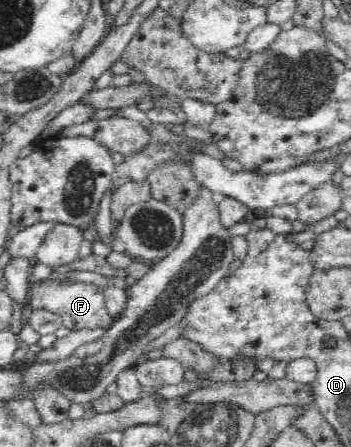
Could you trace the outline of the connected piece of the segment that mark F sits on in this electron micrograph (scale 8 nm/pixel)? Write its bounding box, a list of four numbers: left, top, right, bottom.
[29,276,115,330]

